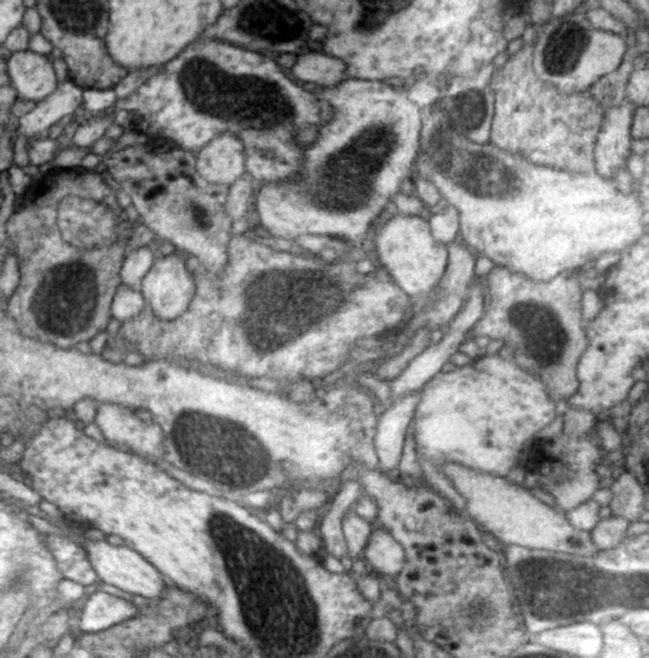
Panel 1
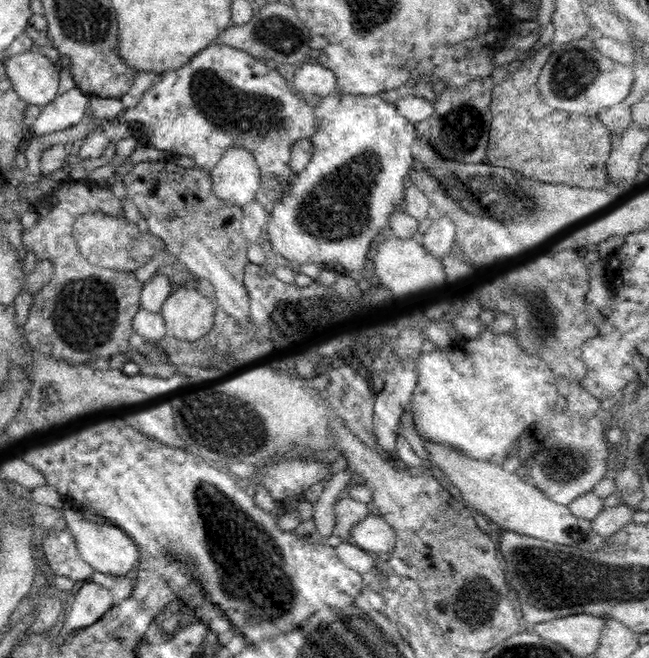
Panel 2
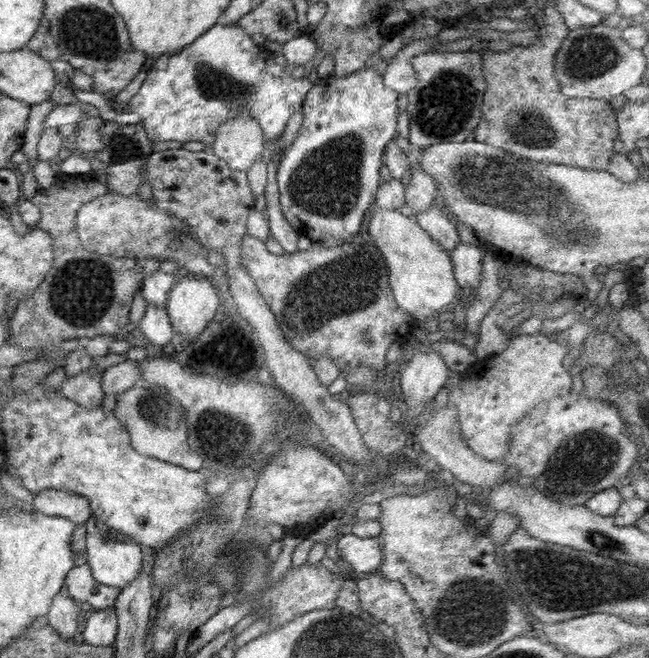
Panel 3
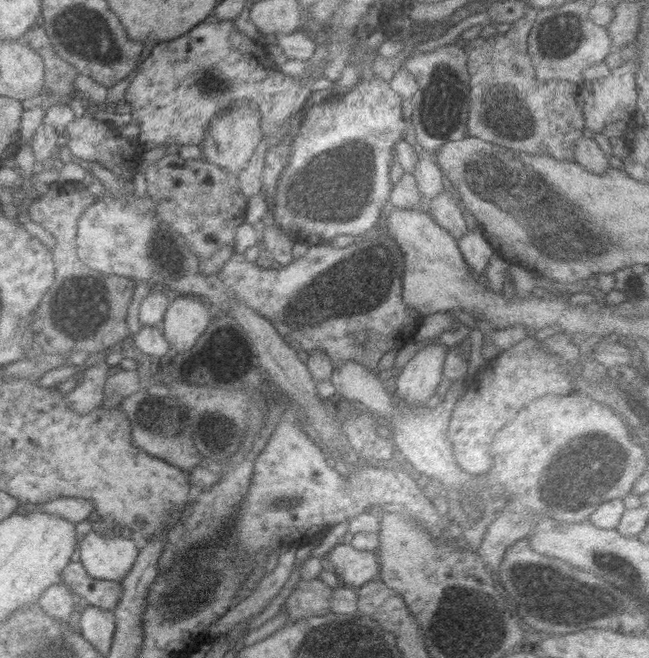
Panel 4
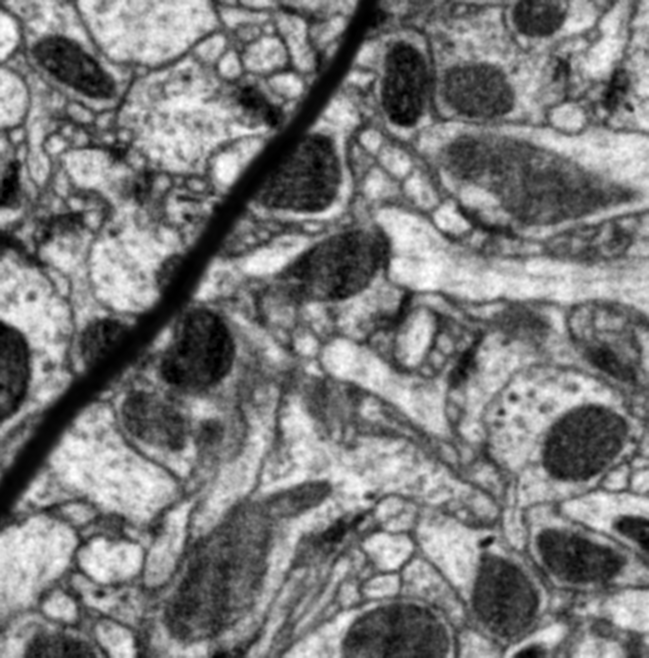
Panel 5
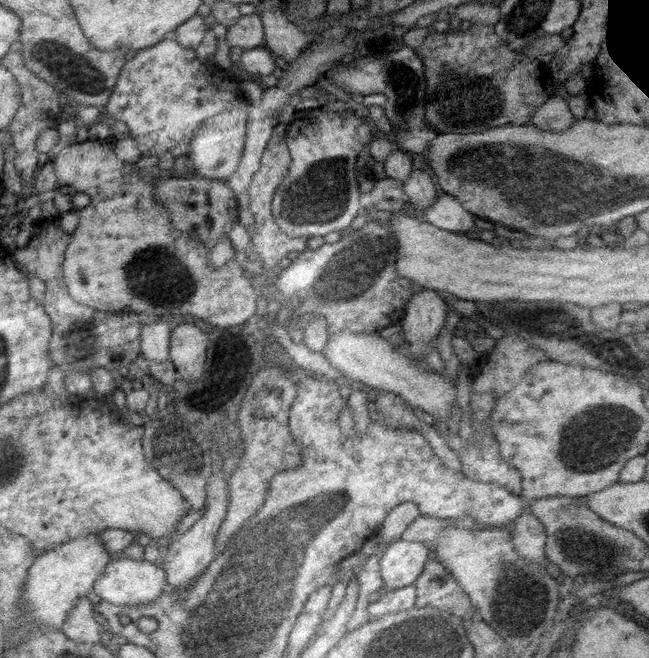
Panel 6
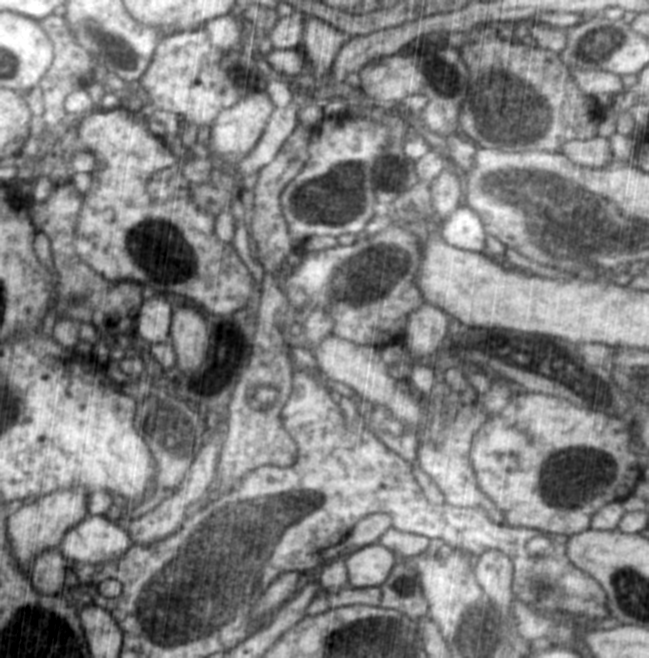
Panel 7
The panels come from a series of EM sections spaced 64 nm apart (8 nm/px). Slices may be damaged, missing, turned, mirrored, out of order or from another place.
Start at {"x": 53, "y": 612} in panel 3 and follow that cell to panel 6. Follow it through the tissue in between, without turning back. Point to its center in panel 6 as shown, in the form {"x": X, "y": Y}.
{"x": 81, "y": 627}

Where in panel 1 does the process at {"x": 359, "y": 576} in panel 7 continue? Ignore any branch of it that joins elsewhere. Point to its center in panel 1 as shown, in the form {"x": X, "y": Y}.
{"x": 380, "y": 554}

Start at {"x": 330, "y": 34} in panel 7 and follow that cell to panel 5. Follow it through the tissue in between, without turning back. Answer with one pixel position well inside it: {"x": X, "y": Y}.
{"x": 293, "y": 29}

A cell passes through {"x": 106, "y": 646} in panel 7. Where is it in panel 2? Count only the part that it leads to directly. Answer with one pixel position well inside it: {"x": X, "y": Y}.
{"x": 92, "y": 602}

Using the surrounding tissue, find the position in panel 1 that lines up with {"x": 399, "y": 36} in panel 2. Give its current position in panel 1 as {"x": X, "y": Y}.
{"x": 410, "y": 23}

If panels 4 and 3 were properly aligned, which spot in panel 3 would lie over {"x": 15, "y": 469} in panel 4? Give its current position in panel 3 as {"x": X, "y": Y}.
{"x": 19, "y": 461}

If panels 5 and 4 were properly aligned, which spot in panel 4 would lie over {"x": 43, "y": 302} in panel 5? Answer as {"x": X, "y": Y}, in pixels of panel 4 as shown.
{"x": 26, "y": 259}

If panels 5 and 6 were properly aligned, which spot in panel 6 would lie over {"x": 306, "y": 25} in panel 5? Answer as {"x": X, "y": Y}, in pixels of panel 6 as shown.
{"x": 279, "y": 6}

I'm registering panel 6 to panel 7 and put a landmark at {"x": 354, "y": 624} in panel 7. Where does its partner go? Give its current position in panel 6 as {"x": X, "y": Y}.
{"x": 395, "y": 629}

